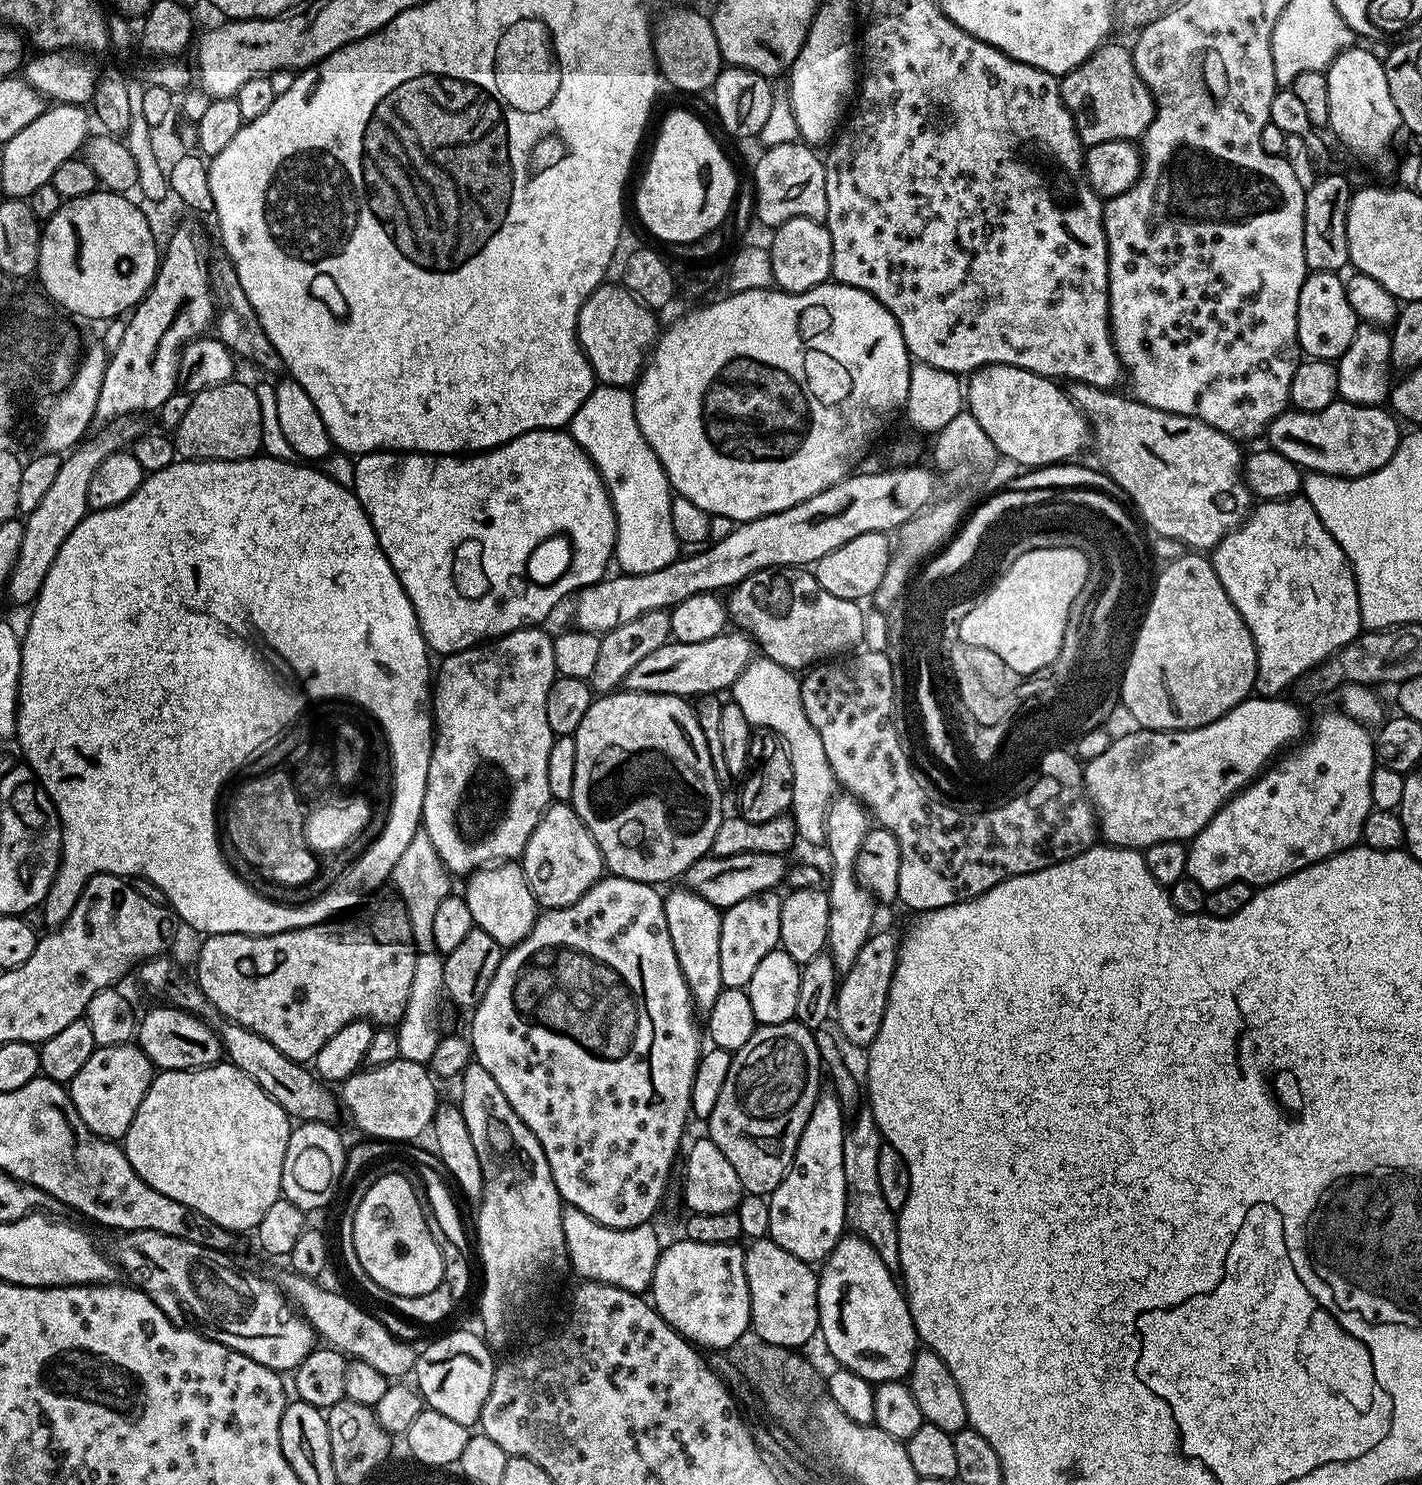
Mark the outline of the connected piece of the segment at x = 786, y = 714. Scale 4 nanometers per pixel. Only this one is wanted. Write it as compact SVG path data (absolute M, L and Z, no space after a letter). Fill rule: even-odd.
M753 658L746 670L738 674L731 690L734 702L742 710L742 714L746 714L749 724L757 729L768 728L764 730L771 730L779 736L788 749L792 771L790 815L796 823L796 835L808 844L823 845L828 807L832 805L838 785L830 770L830 762L826 762L822 738L818 738L818 732L814 730L814 726L810 726L810 720L804 713L797 673L767 658Z

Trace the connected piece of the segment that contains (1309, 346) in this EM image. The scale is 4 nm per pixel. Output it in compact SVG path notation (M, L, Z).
M1312 272L1302 282L1302 294L1298 294L1298 342L1305 357L1336 362L1354 341L1358 321L1350 306L1350 298L1346 298L1346 283L1340 278L1334 272Z

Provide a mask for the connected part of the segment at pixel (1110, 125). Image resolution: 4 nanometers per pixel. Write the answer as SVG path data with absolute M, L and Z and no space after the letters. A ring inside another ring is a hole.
M1112 43L1101 44L1093 56L1060 80L1062 102L1070 110L1080 142L1085 146L1111 140L1139 141L1156 117L1156 99L1136 72L1131 51Z

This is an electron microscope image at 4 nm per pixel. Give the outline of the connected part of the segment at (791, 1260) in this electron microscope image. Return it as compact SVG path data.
M771 1238L751 1241L744 1248L744 1265L750 1290L751 1331L765 1344L803 1349L820 1327L817 1269L809 1261L790 1254L790 1250L782 1250Z

